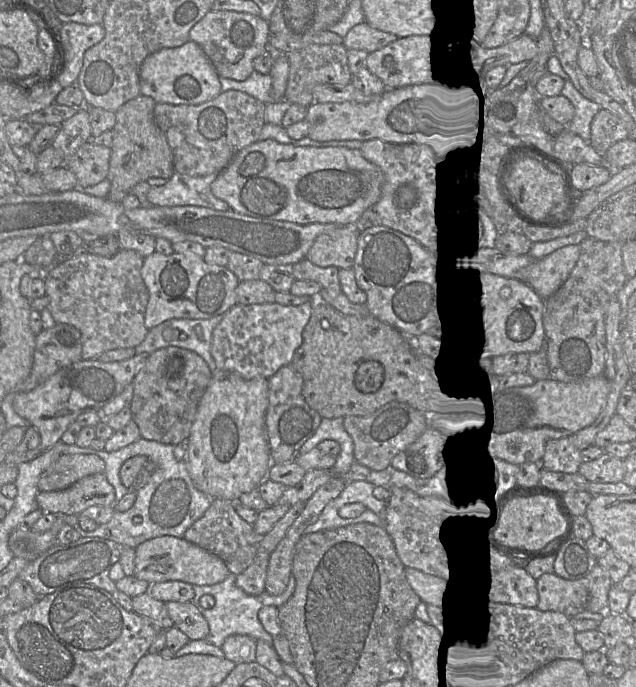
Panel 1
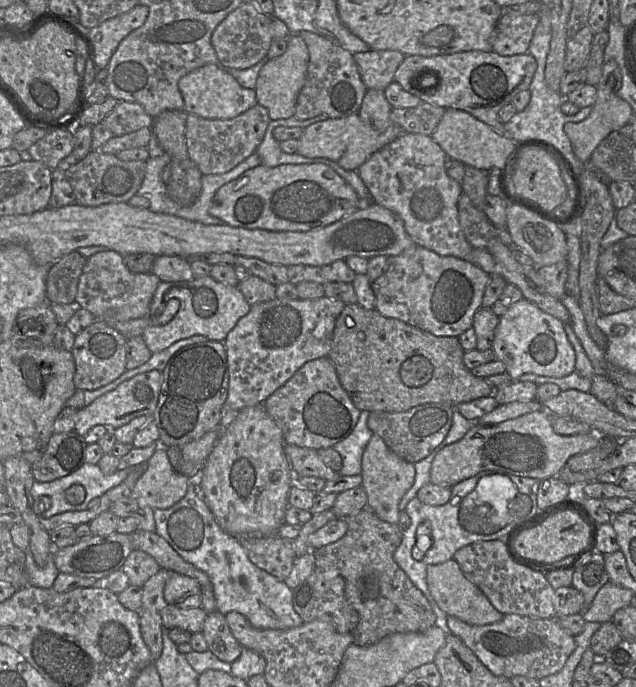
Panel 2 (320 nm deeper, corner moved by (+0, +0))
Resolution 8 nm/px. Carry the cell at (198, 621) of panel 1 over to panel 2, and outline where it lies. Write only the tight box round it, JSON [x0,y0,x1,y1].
[201,610,243,663]

